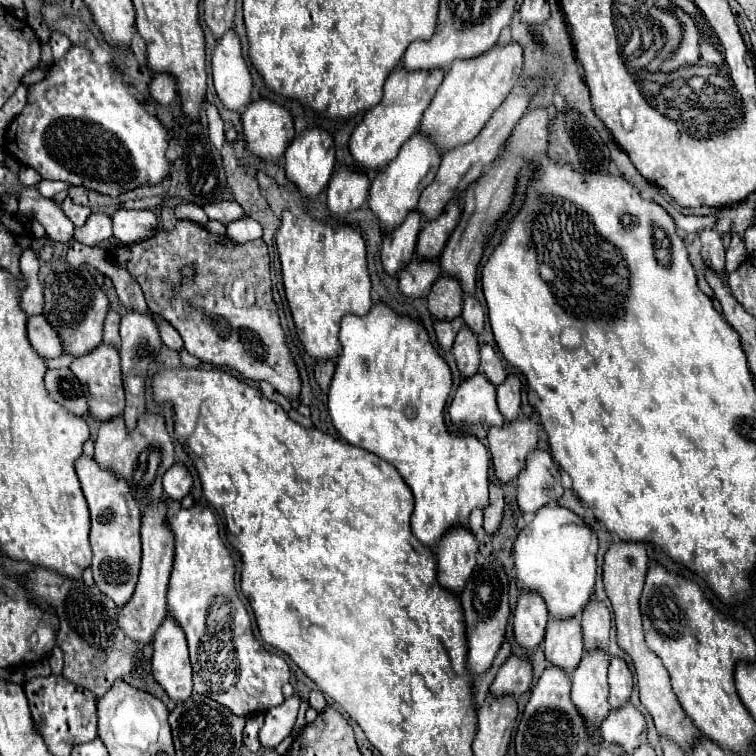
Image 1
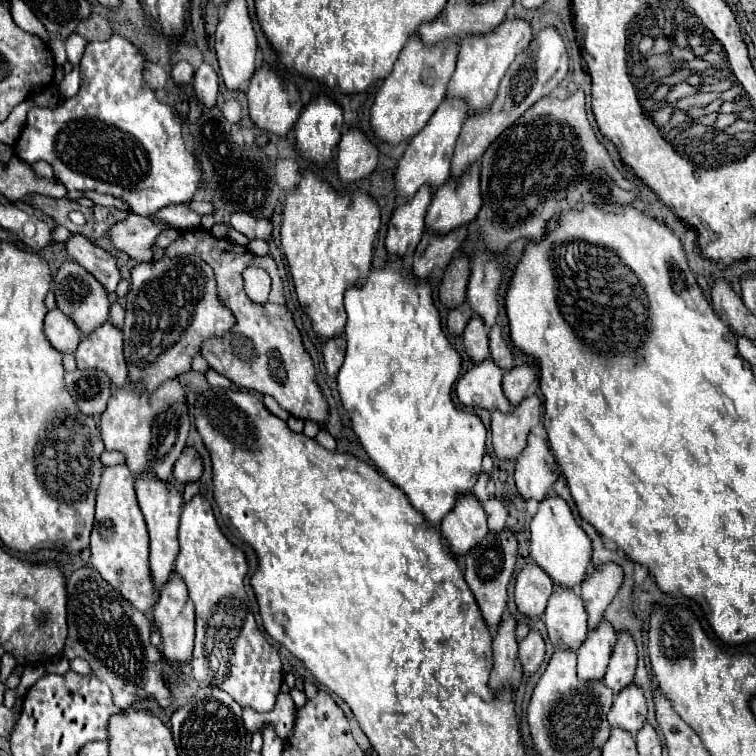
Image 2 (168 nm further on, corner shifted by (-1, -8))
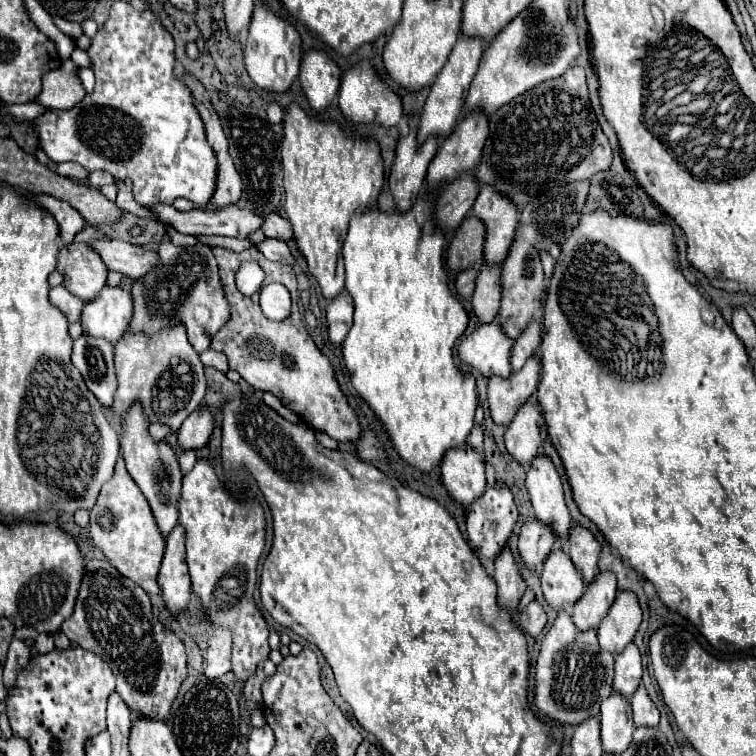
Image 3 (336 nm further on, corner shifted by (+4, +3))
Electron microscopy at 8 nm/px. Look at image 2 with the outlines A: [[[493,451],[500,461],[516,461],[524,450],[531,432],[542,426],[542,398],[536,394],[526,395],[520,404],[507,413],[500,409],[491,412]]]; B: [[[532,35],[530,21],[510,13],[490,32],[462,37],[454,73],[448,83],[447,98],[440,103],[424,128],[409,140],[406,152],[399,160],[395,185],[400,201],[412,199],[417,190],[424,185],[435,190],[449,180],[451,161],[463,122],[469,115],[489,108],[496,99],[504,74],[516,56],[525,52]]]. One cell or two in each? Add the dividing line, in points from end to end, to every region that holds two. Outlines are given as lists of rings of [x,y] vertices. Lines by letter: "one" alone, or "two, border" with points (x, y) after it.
A: one
B: two, border (447, 97), (461, 98), (467, 104), (469, 114)

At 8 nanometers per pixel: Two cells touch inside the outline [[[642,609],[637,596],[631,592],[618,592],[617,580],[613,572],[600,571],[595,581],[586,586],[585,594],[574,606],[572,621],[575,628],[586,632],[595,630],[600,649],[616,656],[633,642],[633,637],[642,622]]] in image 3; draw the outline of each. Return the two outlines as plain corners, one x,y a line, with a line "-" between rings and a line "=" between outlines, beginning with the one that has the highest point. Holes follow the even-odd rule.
598,572
595,581
586,586
585,594
574,606
572,621
575,628
582,632
596,632
611,609
611,604
615,602
617,593
618,586
614,573
=
627,591
618,592
615,602
596,631
600,649
614,656
619,655
633,642
641,619
642,609
637,596

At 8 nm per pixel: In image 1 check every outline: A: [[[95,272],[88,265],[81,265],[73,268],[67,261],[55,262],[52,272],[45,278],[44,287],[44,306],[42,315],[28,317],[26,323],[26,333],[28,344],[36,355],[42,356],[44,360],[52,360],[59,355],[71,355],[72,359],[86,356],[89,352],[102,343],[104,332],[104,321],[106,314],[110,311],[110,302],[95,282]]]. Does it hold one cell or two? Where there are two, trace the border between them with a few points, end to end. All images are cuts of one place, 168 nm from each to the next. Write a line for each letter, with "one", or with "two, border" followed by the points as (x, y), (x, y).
A: two, border (42, 314), (58, 336), (62, 354)

